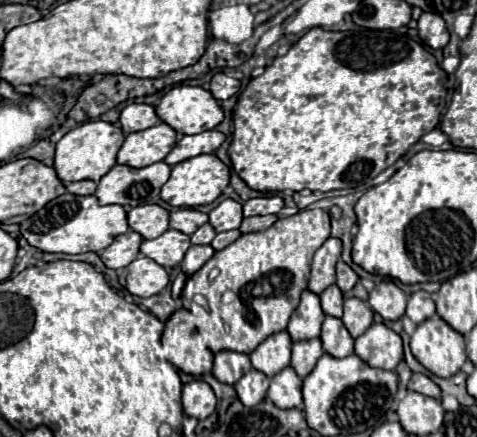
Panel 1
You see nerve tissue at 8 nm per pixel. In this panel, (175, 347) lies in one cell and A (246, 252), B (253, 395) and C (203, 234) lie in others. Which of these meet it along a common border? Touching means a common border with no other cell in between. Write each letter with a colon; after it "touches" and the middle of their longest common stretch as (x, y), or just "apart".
A: touches (192, 317)
B: apart
C: apart

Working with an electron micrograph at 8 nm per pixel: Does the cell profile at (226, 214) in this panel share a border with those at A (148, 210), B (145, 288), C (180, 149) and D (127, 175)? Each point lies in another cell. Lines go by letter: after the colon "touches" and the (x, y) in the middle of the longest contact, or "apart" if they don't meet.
A: apart
B: apart
C: apart
D: apart

